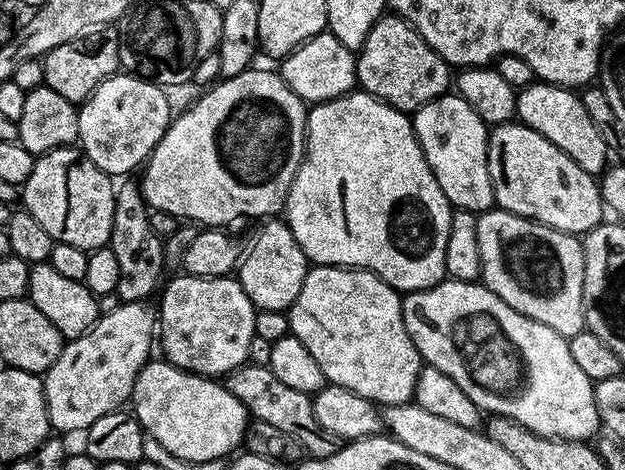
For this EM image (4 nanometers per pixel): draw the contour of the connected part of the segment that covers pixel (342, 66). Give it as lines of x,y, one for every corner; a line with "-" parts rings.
328,30
320,32
318,36
313,36
309,40
304,40
294,52
289,53
280,61
279,75
287,82
287,86
300,100
308,102
310,105
320,104
322,100
334,100
337,96
346,96
348,92
354,91
358,87
357,83
357,58
354,49
343,46
339,38
335,38

